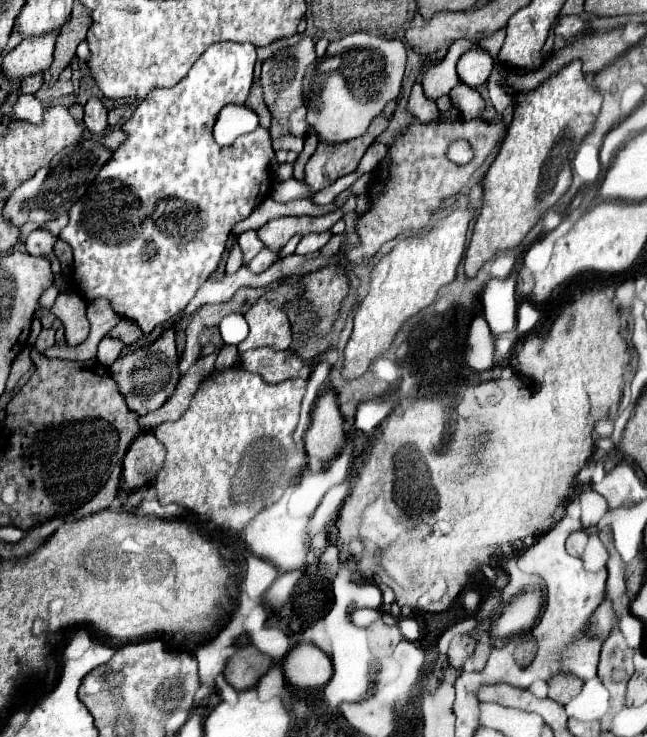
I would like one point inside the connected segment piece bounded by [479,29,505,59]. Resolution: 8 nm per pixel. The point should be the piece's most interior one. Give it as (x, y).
(492, 44)

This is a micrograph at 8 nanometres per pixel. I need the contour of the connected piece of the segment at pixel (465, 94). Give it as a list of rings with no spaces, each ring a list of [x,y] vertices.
[[[459,85],[455,87],[451,93],[449,93],[453,105],[461,111],[461,117],[465,121],[471,121],[471,119],[477,119],[485,107],[485,101],[481,99],[481,95],[473,89],[473,87],[467,87],[467,85]]]

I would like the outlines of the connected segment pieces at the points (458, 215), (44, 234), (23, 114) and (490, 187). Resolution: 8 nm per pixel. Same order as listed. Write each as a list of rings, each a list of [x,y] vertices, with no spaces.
[[[469,205],[453,207],[453,211],[437,221],[425,235],[399,239],[391,253],[383,255],[375,263],[371,271],[369,293],[357,307],[353,319],[353,335],[345,347],[343,377],[361,377],[369,369],[371,361],[389,349],[403,321],[429,307],[435,301],[437,291],[455,279],[457,267],[463,259],[465,233],[471,217],[473,209],[469,209]]]
[[[33,231],[27,239],[25,239],[25,249],[29,255],[39,255],[39,257],[47,257],[53,251],[53,243],[55,237],[49,231]]]
[[[19,93],[17,103],[13,105],[9,119],[25,119],[31,123],[42,123],[46,107],[34,95]]]
[[[579,59],[565,65],[559,73],[545,79],[537,89],[527,93],[521,105],[515,109],[513,121],[501,143],[501,149],[489,167],[483,181],[483,207],[473,227],[473,235],[465,253],[465,275],[475,277],[485,261],[489,261],[497,251],[517,247],[529,229],[543,217],[543,213],[569,189],[571,185],[571,159],[579,143],[587,133],[593,131],[595,119],[601,109],[601,93],[585,81]]]

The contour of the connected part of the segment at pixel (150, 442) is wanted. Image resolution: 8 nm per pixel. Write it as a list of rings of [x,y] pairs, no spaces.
[[[139,433],[123,459],[123,491],[131,493],[155,479],[165,459],[163,445],[153,433]]]

